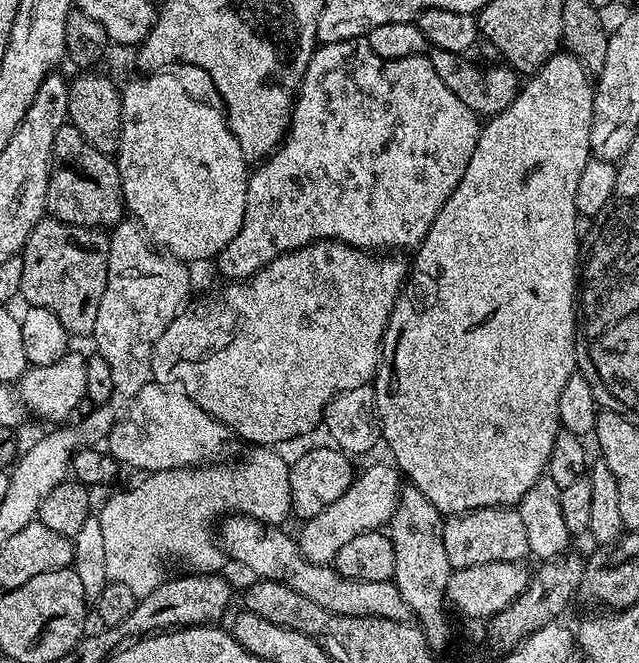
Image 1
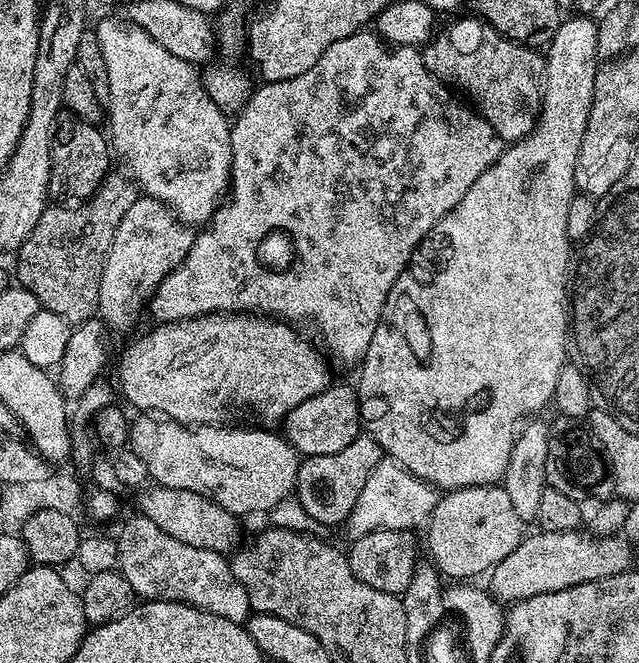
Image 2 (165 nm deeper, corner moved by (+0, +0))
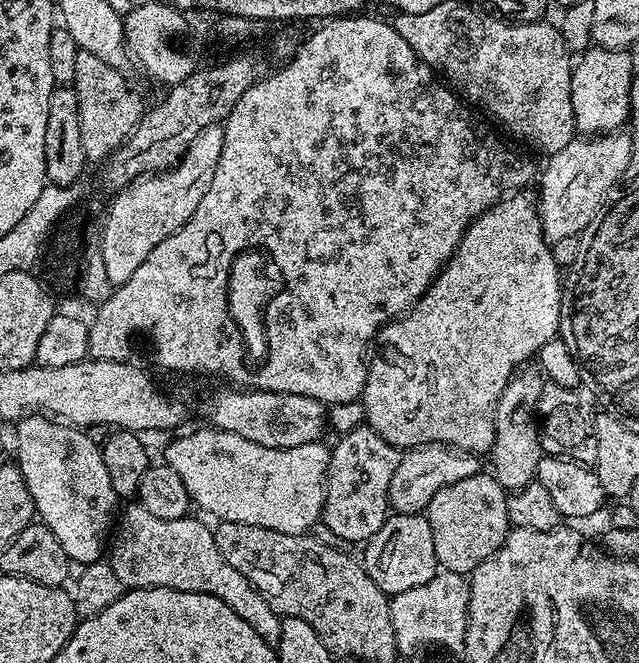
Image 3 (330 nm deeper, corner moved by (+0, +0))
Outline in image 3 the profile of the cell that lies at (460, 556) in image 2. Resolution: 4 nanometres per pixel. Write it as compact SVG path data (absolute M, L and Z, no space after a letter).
M484 470L434 494L428 503L426 515L430 530L434 530L436 562L443 571L470 574L499 550L510 531L508 497L509 493L495 476Z

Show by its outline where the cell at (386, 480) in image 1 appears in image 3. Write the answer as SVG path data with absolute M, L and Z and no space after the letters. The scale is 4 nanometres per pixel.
M423 444L417 448L407 449L398 462L398 470L394 470L394 478L390 478L388 503L393 513L423 513L428 503L446 486L454 482L462 482L462 478L470 478L482 470L481 457L475 452L464 452L450 444Z

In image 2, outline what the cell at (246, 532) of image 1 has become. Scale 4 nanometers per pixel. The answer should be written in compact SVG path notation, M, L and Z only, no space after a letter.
M148 486L140 494L139 515L150 518L156 526L162 526L170 538L178 538L178 542L186 542L186 546L198 546L202 550L228 554L241 543L241 521L210 498L194 494L194 490Z

